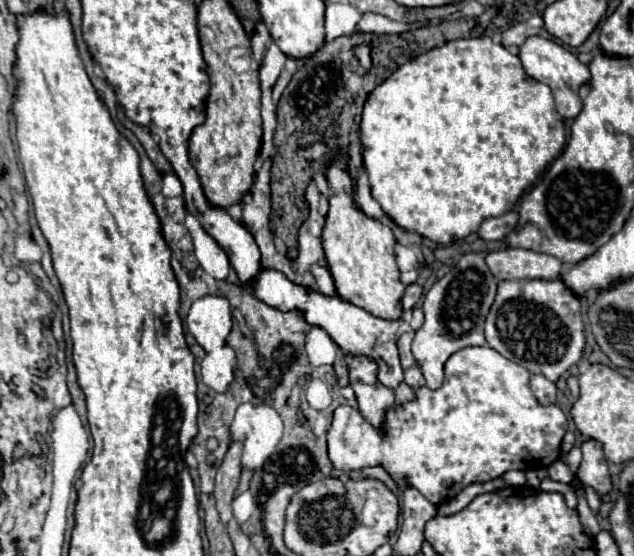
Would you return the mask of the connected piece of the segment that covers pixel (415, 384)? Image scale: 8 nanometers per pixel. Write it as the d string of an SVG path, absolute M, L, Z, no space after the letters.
M414 365L414 367L410 367L410 369L406 369L404 371L404 381L412 387L412 389L418 389L418 387L422 387L426 381L422 379L422 371L418 371L418 365Z

